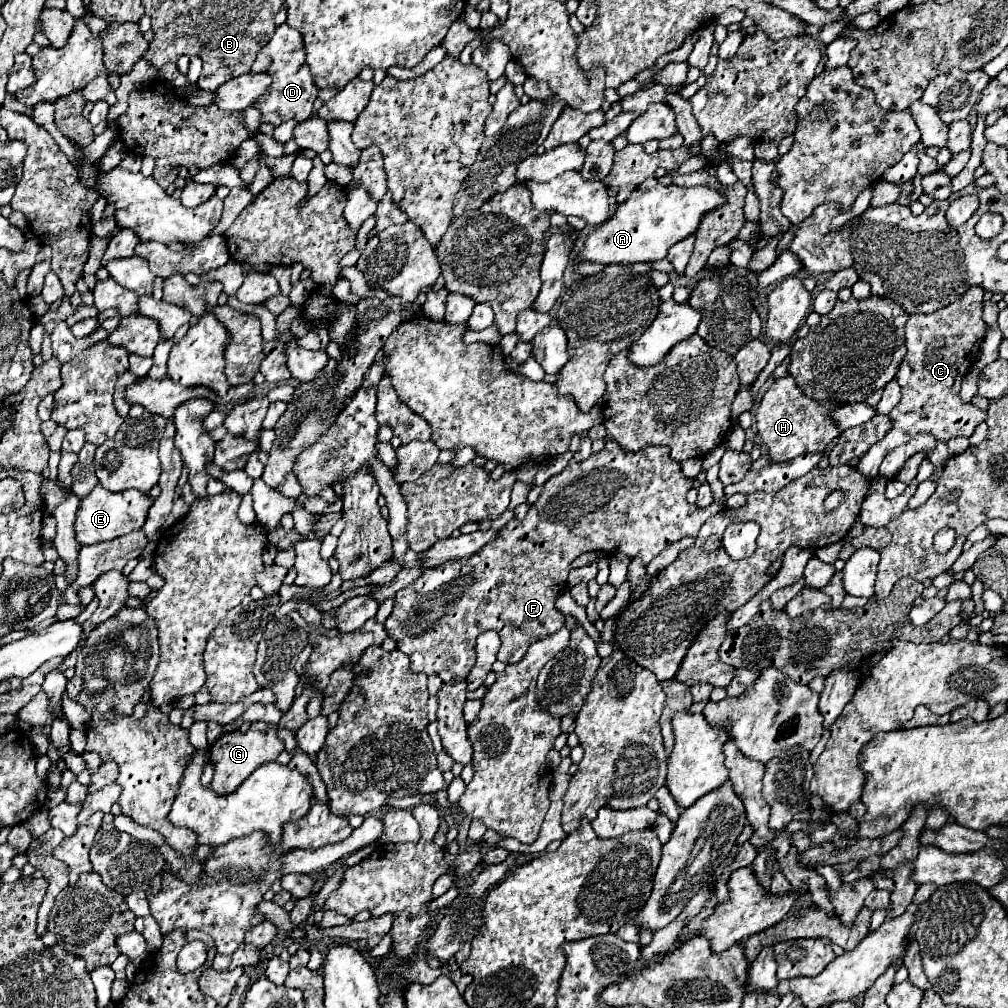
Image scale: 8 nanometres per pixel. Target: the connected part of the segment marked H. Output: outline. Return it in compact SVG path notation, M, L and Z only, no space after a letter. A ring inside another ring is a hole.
M790 374L776 378L772 386L764 392L756 410L758 436L762 438L762 444L766 446L772 462L786 462L808 452L824 452L824 448L840 436L840 430L830 416L836 406L840 404L832 400L816 402L814 398L808 398Z

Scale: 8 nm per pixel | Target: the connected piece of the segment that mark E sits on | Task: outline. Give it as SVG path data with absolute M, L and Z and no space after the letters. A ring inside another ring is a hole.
M98 484L90 492L90 496L82 500L82 504L78 508L76 524L74 524L76 540L80 544L98 544L98 542L106 542L106 540L114 540L114 538L120 538L124 534L130 534L132 530L140 530L152 502L154 500L150 496L146 496L138 490L126 490L126 492L112 494Z

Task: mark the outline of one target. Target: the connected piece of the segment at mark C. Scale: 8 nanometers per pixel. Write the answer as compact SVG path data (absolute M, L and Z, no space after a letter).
M974 286L946 308L932 314L910 316L906 324L906 354L896 374L902 388L902 398L888 414L894 420L892 430L880 442L876 442L856 466L864 480L870 482L876 478L884 456L896 446L906 444L918 432L930 432L936 436L936 440L950 440L956 436L972 436L974 428L986 420L984 410L962 402L958 396L960 384L978 358L980 344L986 334L986 324L982 320L982 296L984 290Z

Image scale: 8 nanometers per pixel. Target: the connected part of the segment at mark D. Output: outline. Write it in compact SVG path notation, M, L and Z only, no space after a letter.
M288 24L278 26L274 36L270 38L270 42L258 52L252 72L268 72L272 76L272 88L268 90L268 94L258 98L254 104L262 112L262 122L270 122L270 124L278 126L290 118L302 122L312 116L312 104L318 96L318 88L310 76L308 64L304 60L302 36L298 30L292 30Z

